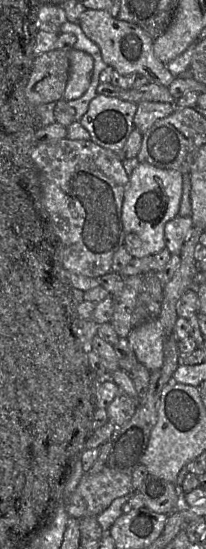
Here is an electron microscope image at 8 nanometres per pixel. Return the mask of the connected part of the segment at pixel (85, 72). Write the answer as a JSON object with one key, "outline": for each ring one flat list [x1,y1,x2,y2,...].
{"outline":[[74,48,69,51,69,77,63,99,66,101,81,97,88,89,93,74,94,61,86,52]]}

